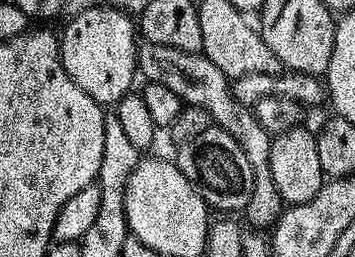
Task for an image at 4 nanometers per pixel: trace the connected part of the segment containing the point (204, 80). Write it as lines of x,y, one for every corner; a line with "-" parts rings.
141,40
136,47
136,67
139,76
145,82
153,81
162,83
162,87
170,87
178,99
182,99
185,105
202,107
212,117
215,128
226,131
246,151
246,159
250,159
254,171
254,191
250,195
250,203
246,210
247,224
257,230
264,231
275,226
282,212
282,202
278,195
278,187
274,185
274,175
270,175
270,147
272,138
262,123
252,113
252,106
238,103
232,94
232,81
202,51
191,53
190,51
178,51
178,47
162,47
162,43
150,43

